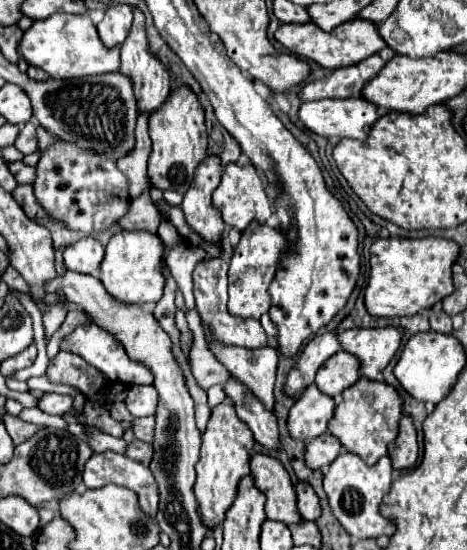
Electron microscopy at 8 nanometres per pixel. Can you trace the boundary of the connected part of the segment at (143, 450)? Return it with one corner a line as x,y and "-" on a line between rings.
135,439
127,445
127,457
135,459
135,461
141,461
143,465
149,465
149,461
153,459
153,445

